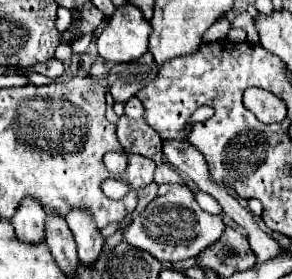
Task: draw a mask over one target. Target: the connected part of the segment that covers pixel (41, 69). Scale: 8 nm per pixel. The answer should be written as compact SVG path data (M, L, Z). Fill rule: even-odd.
M48 59L44 63L34 65L34 67L26 67L26 69L24 67L18 67L18 73L24 75L24 77L28 77L30 73L40 73L40 75L48 75L48 77L58 79L58 77L64 75L64 65L58 59Z

